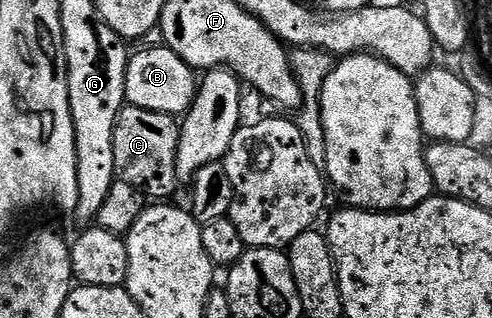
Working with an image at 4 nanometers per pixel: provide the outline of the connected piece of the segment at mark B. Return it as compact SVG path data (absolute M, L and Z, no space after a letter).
M143 48L127 61L125 98L127 104L141 110L153 110L166 116L182 117L191 109L197 91L196 73L172 48Z

